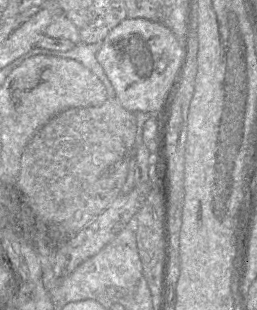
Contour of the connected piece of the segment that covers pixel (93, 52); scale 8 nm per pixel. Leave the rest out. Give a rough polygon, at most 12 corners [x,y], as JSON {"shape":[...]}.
{"shape":[[103,41],[78,43],[69,51],[32,48],[34,55],[70,58],[95,74],[106,88],[108,98],[116,92],[98,62]]}

